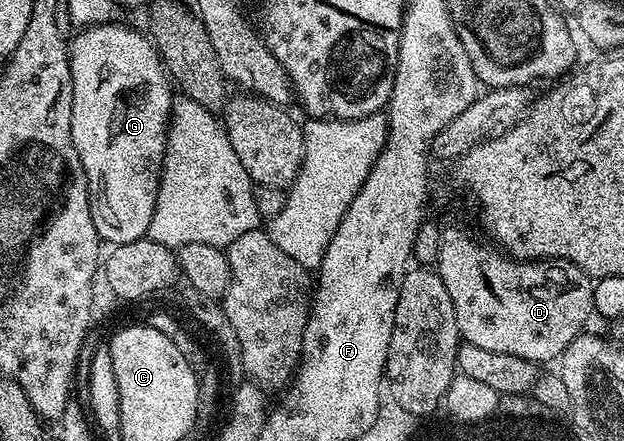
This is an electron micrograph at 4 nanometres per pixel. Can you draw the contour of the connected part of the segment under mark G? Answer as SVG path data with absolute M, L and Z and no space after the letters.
M119 21L82 28L70 40L69 50L73 81L71 136L89 185L93 225L100 240L107 242L108 239L108 244L137 241L146 236L157 205L159 174L163 171L167 128L171 122L172 80L152 40L143 31L122 27Z

